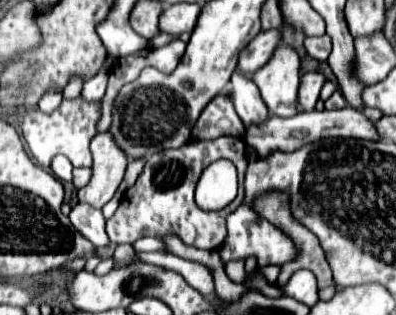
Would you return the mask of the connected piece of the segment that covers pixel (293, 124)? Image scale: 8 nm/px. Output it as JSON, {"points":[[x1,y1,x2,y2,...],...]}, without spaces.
{"points":[[344,107,344,109,336,109,336,111,308,111,308,113,298,113,296,117,288,117,288,119,280,119,280,117,270,117,264,123,258,125,248,125,246,127,246,145,252,147,260,157,270,155,272,151,280,149,280,151,294,151,314,139,320,137,354,137,354,139,370,139,370,141,378,141,380,133,374,125,374,121,370,121,362,111,354,109,354,107]]}

